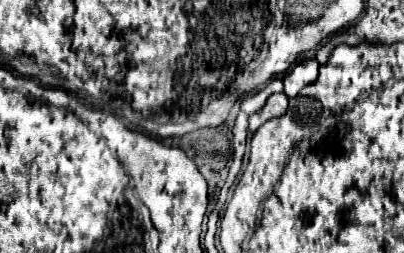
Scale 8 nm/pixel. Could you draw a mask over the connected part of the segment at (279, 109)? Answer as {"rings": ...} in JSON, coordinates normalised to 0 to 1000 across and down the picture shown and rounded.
{"rings":[[[703,368],[673,375],[673,383],[658,399],[658,415],[653,415],[639,447],[629,447],[629,455],[619,462],[619,518],[629,526],[629,518],[634,518],[644,494],[653,494],[658,478],[668,478],[668,470],[678,470],[678,462],[688,462],[688,455],[703,455],[708,431],[713,431],[713,383],[708,383]]]}

